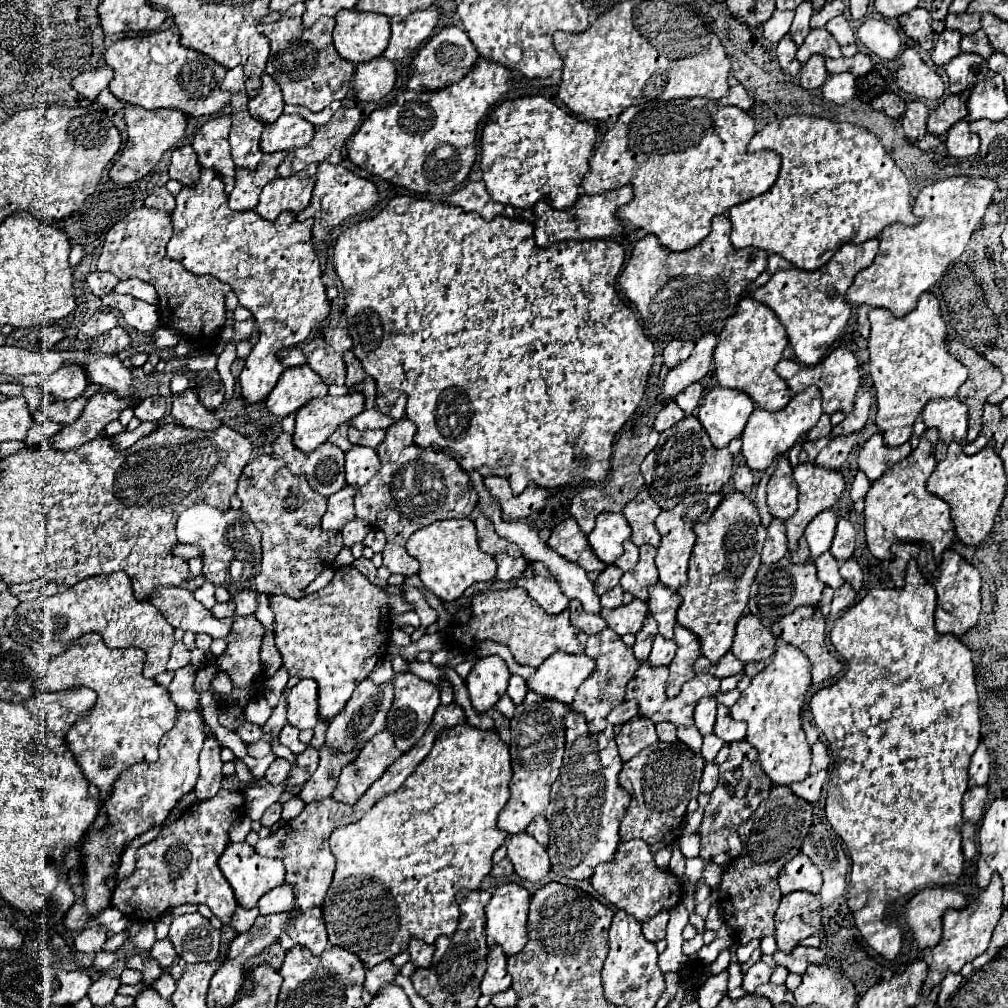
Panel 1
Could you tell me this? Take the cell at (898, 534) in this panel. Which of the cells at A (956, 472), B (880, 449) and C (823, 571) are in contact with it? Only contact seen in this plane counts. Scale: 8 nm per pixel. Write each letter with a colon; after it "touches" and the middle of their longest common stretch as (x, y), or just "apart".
A: touches (941, 499)
B: touches (893, 464)
C: apart

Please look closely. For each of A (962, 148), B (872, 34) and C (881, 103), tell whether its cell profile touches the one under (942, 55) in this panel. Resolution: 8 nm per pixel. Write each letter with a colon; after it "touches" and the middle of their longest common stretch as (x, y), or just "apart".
A: apart
B: apart
C: apart

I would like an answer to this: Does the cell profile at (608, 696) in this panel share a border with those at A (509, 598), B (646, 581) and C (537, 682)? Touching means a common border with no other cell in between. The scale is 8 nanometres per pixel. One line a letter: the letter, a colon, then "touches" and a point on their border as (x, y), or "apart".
A: touches (586, 643)
B: apart
C: touches (587, 676)

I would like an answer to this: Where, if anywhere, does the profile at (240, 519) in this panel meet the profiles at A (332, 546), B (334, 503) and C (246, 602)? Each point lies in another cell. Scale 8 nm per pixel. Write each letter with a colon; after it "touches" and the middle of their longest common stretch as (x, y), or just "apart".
A: touches (260, 542)
B: apart
C: touches (241, 590)

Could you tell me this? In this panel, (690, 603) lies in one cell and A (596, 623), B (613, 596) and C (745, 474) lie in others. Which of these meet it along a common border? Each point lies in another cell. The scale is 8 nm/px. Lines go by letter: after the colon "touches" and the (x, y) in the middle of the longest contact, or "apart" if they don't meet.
A: apart
B: apart
C: touches (742, 492)

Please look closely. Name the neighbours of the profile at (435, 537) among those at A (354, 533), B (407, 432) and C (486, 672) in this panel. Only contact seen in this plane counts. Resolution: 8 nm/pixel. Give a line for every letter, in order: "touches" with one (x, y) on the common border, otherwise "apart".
A: apart
B: touches (425, 526)
C: apart

